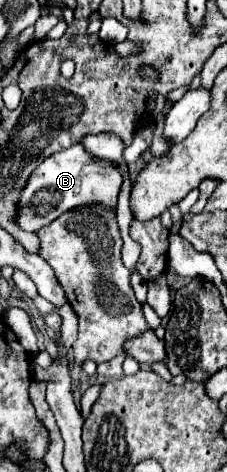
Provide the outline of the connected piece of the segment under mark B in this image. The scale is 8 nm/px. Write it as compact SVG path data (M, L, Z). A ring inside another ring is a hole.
M72 145L70 149L62 149L46 157L30 175L28 185L20 193L16 225L24 231L36 233L38 229L50 225L58 215L68 209L88 205L88 203L102 203L106 207L116 207L118 191L122 185L122 175L112 161L104 161L92 157L84 151L82 145Z

